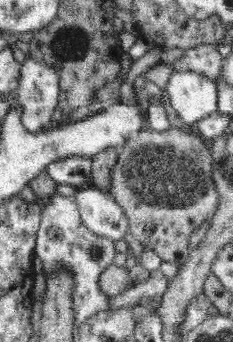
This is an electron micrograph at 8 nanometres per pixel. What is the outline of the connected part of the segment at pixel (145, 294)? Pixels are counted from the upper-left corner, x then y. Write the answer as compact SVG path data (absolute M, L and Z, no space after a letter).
M161 268L150 272L148 279L145 282L136 282L127 291L123 291L121 295L115 295L111 299L111 305L115 309L132 305L135 302L150 303L157 297L160 297L166 291L169 281L166 275L163 274Z

